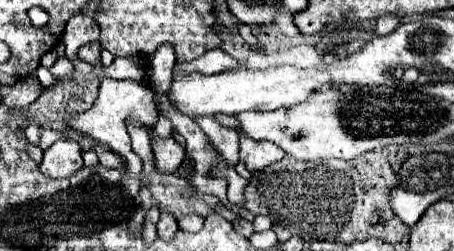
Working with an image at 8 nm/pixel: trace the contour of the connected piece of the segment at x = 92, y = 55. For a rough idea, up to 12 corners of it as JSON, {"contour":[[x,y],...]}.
{"contour":[[89,43],[79,49],[79,59],[97,63],[99,43]]}

